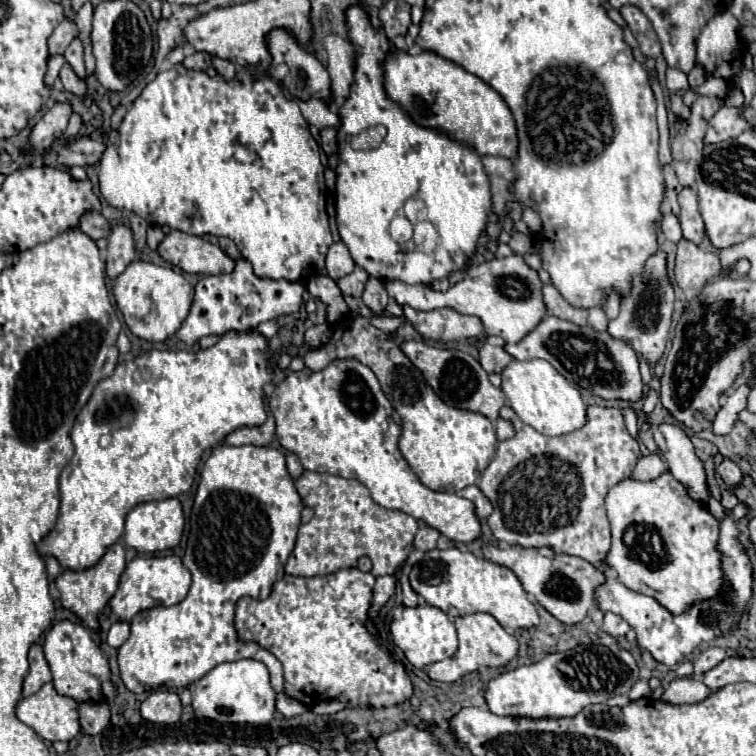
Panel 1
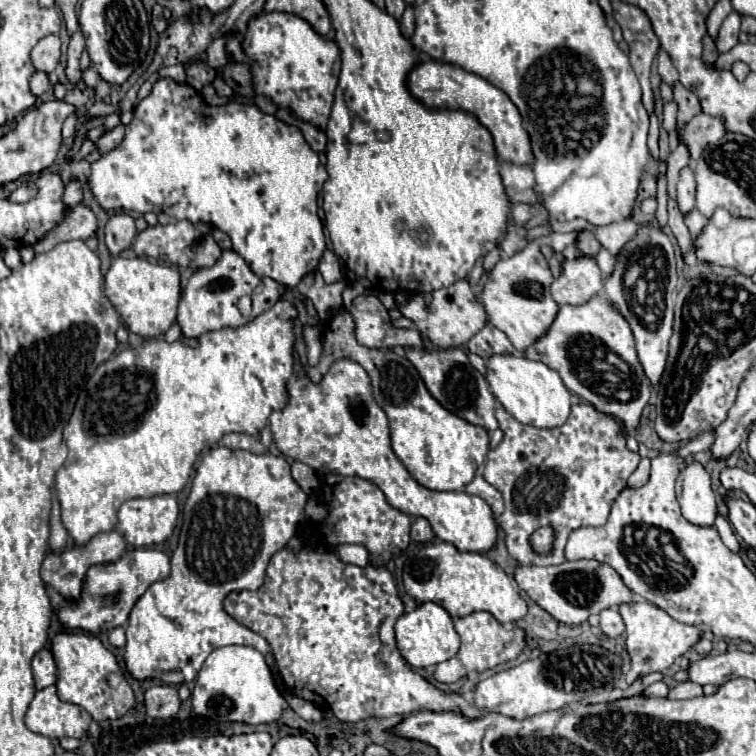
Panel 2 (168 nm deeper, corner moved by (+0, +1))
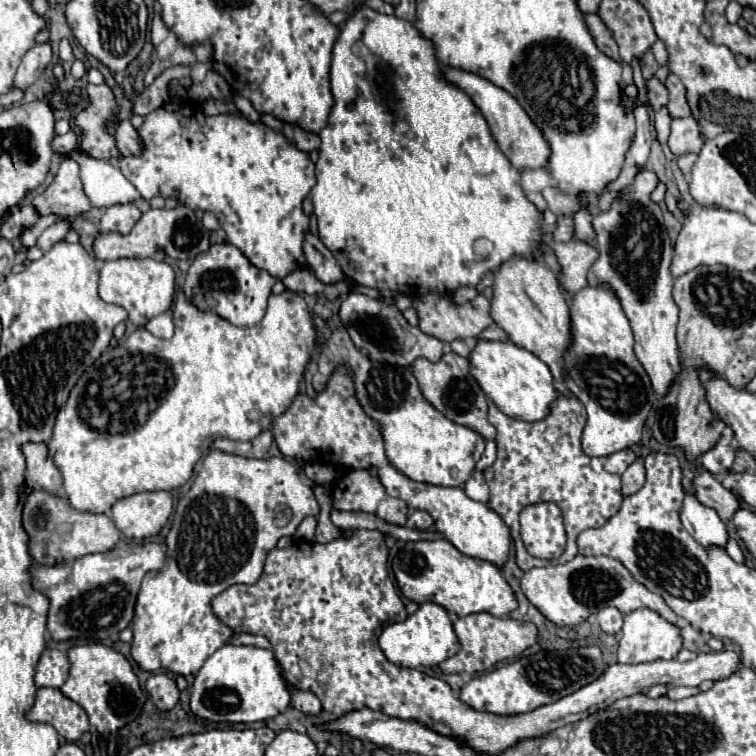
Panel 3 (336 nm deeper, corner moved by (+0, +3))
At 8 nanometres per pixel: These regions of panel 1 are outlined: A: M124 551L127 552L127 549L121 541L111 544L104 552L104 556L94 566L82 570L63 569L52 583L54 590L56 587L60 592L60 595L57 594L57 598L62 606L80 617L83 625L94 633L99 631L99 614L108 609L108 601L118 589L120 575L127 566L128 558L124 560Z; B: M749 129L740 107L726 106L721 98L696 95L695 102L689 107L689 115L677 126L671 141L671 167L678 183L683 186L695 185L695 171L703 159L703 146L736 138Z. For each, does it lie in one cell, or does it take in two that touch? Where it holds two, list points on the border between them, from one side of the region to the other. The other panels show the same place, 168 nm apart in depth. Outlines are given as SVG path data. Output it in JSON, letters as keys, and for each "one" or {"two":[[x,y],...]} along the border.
{"A":"one","B":{"two":[[723,103],[707,120],[703,133],[703,142],[705,144]]}}

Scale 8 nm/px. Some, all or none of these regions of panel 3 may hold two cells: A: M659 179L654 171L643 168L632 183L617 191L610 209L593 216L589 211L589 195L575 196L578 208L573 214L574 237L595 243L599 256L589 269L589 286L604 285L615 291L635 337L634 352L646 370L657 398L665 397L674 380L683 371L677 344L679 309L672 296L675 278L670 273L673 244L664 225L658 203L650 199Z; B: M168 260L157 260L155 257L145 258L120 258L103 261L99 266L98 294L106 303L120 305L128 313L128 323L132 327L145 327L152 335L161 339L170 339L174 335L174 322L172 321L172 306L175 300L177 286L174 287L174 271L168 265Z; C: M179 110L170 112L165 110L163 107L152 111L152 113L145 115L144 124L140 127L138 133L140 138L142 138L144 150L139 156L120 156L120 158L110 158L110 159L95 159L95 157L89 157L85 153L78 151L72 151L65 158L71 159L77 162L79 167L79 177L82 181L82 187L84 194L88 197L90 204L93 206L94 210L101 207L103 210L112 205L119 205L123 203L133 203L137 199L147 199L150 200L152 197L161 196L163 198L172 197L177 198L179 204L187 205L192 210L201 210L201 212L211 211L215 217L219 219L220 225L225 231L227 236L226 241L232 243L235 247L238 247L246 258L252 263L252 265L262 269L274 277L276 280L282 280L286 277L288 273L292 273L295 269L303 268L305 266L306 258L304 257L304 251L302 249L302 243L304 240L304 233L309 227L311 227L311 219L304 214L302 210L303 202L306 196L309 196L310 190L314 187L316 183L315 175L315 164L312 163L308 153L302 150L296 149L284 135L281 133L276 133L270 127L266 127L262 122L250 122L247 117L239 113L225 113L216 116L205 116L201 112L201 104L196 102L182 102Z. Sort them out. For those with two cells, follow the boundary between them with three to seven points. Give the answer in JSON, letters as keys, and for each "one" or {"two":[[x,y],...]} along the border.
{"A":{"two":[[594,216],[591,223],[595,235],[595,243]]},"B":{"two":[[170,310],[154,316],[145,326]]},"C":"one"}

